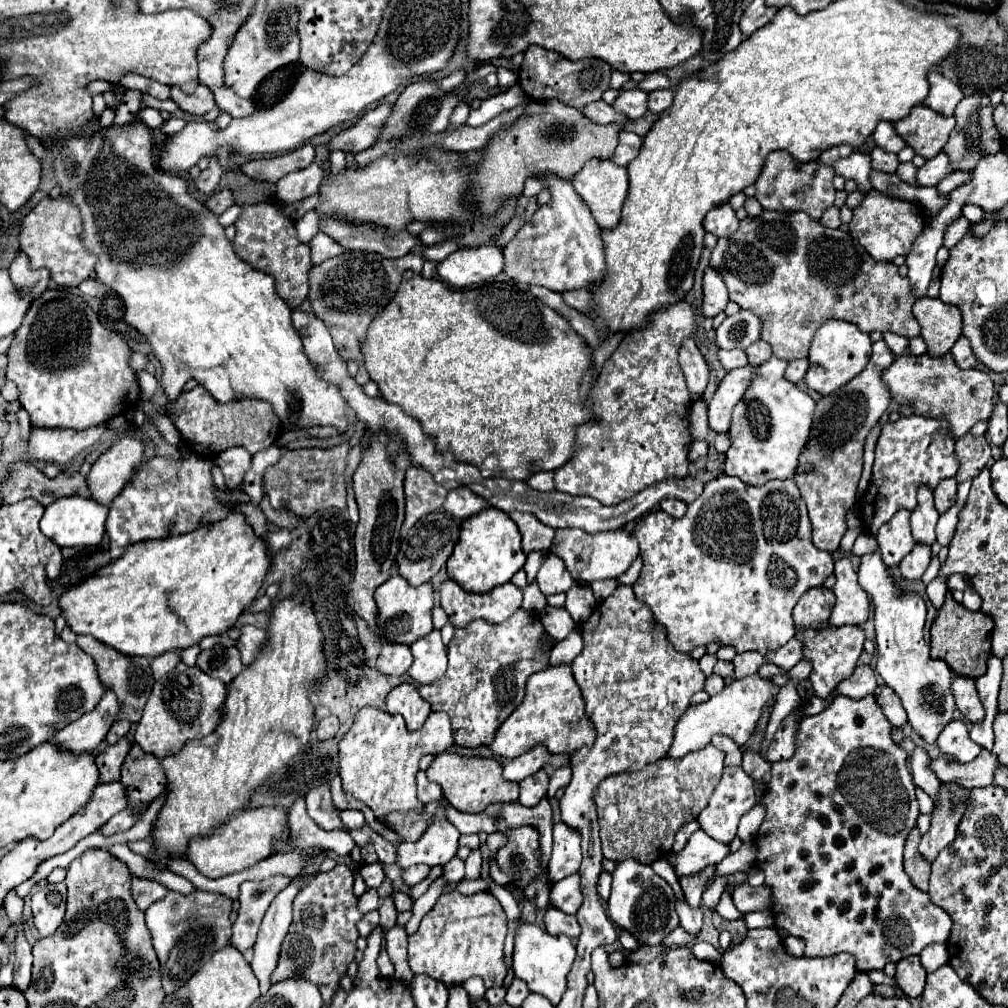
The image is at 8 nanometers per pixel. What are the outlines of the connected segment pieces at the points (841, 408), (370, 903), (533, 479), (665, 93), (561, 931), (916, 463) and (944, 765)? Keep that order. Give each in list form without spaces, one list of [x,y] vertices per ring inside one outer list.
[[[885,341],[873,343],[873,353],[867,367],[843,389],[821,397],[815,405],[811,437],[801,451],[801,461],[791,481],[797,481],[797,487],[801,489],[801,497],[807,503],[813,525],[813,545],[821,551],[833,553],[847,531],[845,513],[855,503],[855,491],[863,471],[863,447],[867,433],[877,425],[891,403],[887,387],[881,381],[881,371],[891,365],[893,359],[895,357]]]
[[[367,889],[361,897],[359,897],[359,911],[361,913],[369,913],[373,909],[379,907],[379,895],[377,889]]]
[[[535,471],[525,479],[525,483],[537,491],[549,491],[553,489],[553,471]]]
[[[657,89],[649,93],[649,111],[661,113],[665,111],[673,101],[673,91],[671,89]]]
[[[549,903],[545,911],[545,927],[551,935],[567,935],[567,937],[579,937],[579,923],[575,915],[561,913],[557,907]]]
[[[921,415],[901,417],[895,423],[887,423],[881,429],[877,447],[875,447],[875,465],[871,477],[871,489],[863,495],[861,517],[865,529],[875,535],[879,527],[889,521],[897,509],[913,509],[917,505],[915,493],[917,485],[925,483],[931,489],[945,477],[957,473],[957,459],[953,457],[955,441],[947,437],[947,423],[943,419],[927,419]]]
[[[981,749],[975,761],[961,764],[956,760],[938,758],[931,763],[937,777],[945,783],[959,783],[961,787],[989,787],[993,783],[993,775],[997,771],[997,757],[991,751]]]

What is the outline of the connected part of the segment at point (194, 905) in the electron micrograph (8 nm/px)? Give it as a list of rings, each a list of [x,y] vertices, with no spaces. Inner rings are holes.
[[[169,891],[161,901],[153,903],[145,911],[145,923],[151,931],[153,947],[161,963],[161,983],[165,989],[165,995],[175,993],[193,973],[213,957],[213,953],[221,947],[225,947],[231,939],[231,899],[219,893],[207,893],[207,891],[195,891],[191,895],[181,895],[175,891]]]

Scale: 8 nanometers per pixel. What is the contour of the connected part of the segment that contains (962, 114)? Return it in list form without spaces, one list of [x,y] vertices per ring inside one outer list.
[[[987,95],[963,97],[963,101],[955,109],[955,119],[957,119],[957,127],[951,131],[951,137],[945,145],[945,153],[949,155],[953,169],[975,169],[981,157],[1001,151],[999,133],[993,123],[993,105]]]

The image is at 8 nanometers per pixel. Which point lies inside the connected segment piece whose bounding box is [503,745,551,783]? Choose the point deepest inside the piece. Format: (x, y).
(531, 761)

